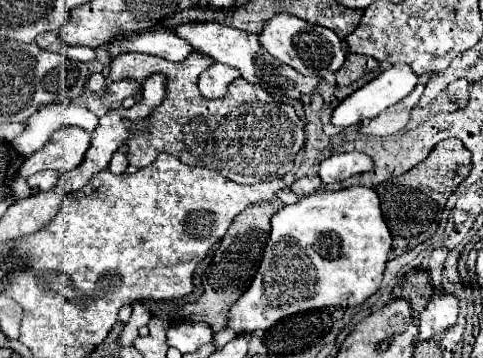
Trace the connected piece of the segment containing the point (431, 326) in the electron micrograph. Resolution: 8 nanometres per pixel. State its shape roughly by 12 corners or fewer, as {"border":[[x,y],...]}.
{"border":[[435,295],[419,315],[417,341],[437,339],[457,321],[459,299]]}

